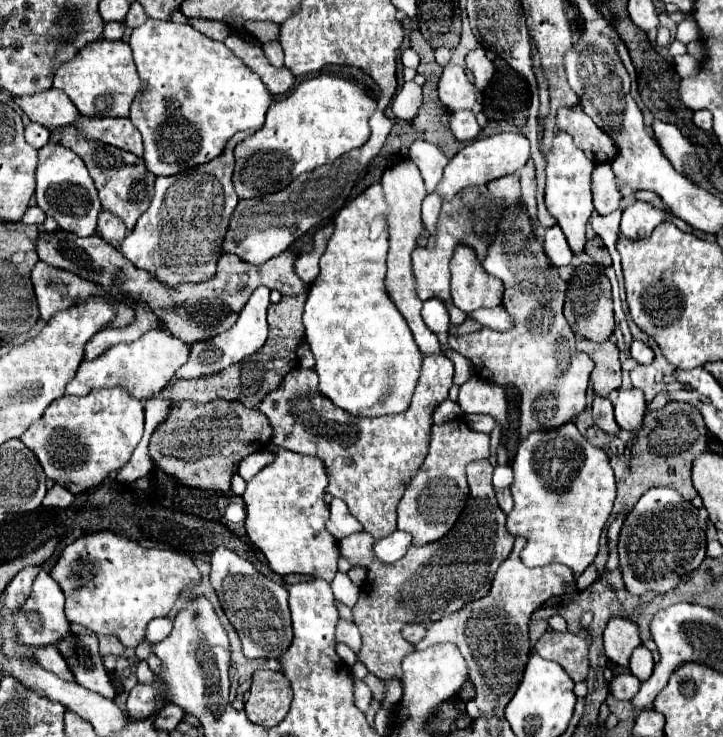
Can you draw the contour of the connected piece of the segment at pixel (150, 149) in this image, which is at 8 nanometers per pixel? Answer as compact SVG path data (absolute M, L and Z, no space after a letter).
M146 19L130 35L134 63L140 75L140 89L130 105L130 121L142 133L144 161L154 175L176 175L184 169L208 163L224 151L228 139L238 131L258 131L264 125L264 115L274 101L272 93L240 57L236 57L224 43L214 41L188 23Z

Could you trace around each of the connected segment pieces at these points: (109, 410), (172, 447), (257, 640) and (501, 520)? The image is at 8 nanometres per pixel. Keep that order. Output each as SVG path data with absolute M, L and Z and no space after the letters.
M112 387L90 391L84 397L64 395L60 401L52 401L44 417L34 421L20 441L38 457L50 481L64 485L70 493L82 493L128 463L142 431L144 403L132 399L126 389Z
M180 401L174 407L172 417L162 423L150 439L150 457L162 471L190 487L228 491L240 461L266 447L272 437L268 417L258 409L240 405L240 401Z
M216 547L210 559L210 583L218 593L220 605L240 635L242 651L248 659L282 657L292 643L292 623L286 587L274 583L254 569L252 563L226 547Z
M488 459L484 461L472 461L466 467L466 475L468 475L468 487L470 487L470 495L466 501L466 507L460 515L460 519L456 521L456 525L452 527L452 531L448 533L448 537L442 537L440 541L434 541L430 545L422 545L422 547L410 547L408 553L390 565L382 565L380 561L368 561L364 567L368 569L368 579L362 585L360 591L360 599L354 605L352 613L354 613L354 623L360 629L362 635L362 649L358 653L358 659L368 667L370 673L374 673L376 677L400 677L402 669L402 657L408 651L414 651L414 645L410 645L402 635L400 629L406 623L418 621L418 623L430 623L430 621L438 621L454 611L458 611L460 607L464 607L466 603L484 597L490 589L492 577L496 573L496 569L502 565L502 561L510 555L512 545L514 545L514 537L508 533L506 529L506 515L504 511L498 507L496 497L494 497L494 489L492 489L492 465Z

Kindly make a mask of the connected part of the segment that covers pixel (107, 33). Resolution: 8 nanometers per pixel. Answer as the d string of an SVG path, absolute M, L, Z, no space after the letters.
M108 23L104 27L104 33L102 33L102 37L108 39L108 41L120 41L122 35L124 35L124 25L122 23Z

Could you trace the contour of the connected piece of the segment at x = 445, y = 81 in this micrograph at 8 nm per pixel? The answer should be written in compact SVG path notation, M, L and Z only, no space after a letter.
M444 67L438 83L438 95L448 109L472 109L476 103L474 85L466 79L462 67Z

